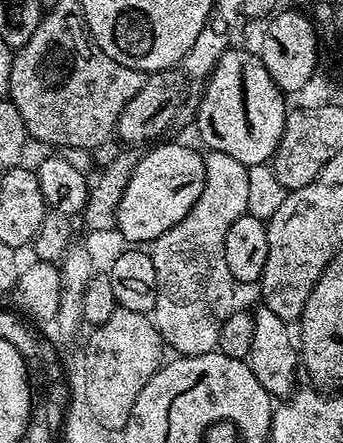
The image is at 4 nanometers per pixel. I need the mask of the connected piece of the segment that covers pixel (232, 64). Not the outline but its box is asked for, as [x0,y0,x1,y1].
[199,47,289,166]

